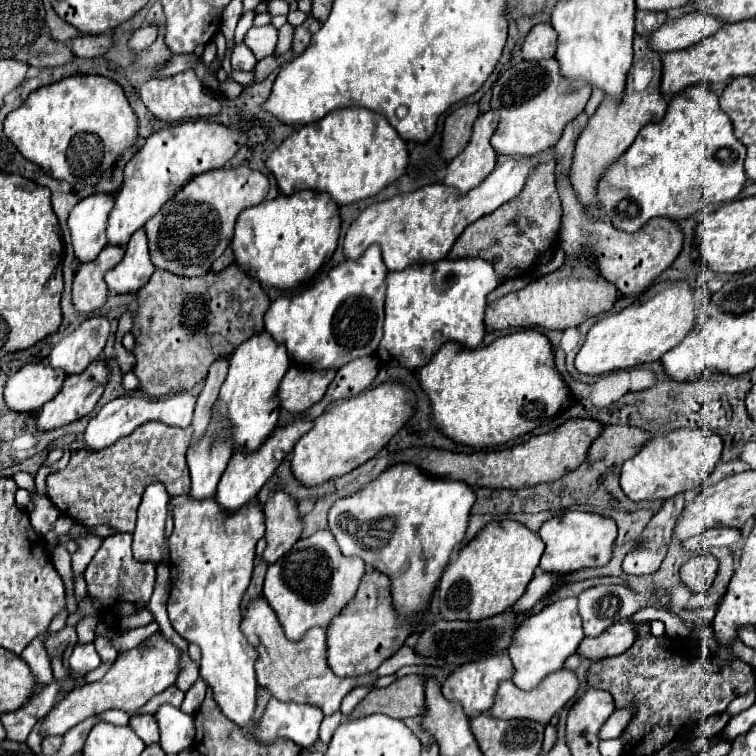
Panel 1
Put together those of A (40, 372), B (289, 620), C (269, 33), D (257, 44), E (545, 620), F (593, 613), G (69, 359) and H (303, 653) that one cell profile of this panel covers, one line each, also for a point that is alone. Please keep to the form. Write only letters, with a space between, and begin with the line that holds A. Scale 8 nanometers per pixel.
A
B
C D
E
F
G
H

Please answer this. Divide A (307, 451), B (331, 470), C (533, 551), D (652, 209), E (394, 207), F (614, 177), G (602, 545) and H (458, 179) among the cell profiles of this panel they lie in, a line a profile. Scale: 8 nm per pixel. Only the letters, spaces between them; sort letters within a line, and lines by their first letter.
A B
C
D F
E
G
H

